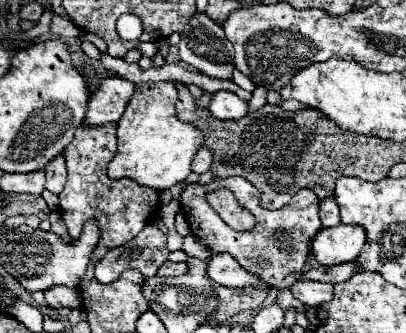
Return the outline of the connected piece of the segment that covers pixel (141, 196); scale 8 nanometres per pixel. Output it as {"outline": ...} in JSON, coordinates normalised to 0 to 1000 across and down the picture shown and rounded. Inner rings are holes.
{"outline":[[[251,372],[241,384],[197,378],[182,402],[182,420],[158,450],[163,505],[167,505],[167,547],[148,577],[148,649],[187,721],[202,703],[212,661],[232,655],[246,679],[246,721],[236,751],[222,769],[222,799],[236,799],[256,775],[256,763],[276,745],[305,739],[325,721],[389,637],[394,601],[389,577],[374,565],[350,565],[325,541],[271,541],[261,529],[261,498],[286,462],[286,372]]]}

